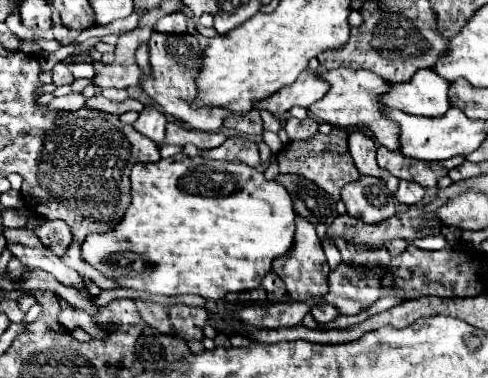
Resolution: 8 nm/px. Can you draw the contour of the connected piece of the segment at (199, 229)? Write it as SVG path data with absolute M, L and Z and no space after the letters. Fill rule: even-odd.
M178 156L178 158L162 158L156 164L136 164L132 168L130 174L130 208L126 208L126 216L118 222L118 228L104 232L104 234L90 234L86 236L86 240L82 242L82 260L86 260L92 268L96 268L98 272L102 272L106 278L116 280L120 286L124 288L136 288L136 290L146 290L152 294L166 294L166 296L176 296L176 294L198 294L206 300L222 300L228 292L246 292L246 290L254 290L260 286L262 278L272 270L272 260L286 254L288 248L292 246L294 240L294 208L292 208L292 200L290 194L286 192L286 188L278 182L270 182L264 178L264 174L256 168L250 168L246 164L240 162L224 162L224 160L204 160L200 156L196 158L186 158L186 156ZM212 166L226 166L226 174L230 174L236 182L236 190L226 194L226 196L192 196L188 194L180 182L182 178L192 172L192 170L216 170Z

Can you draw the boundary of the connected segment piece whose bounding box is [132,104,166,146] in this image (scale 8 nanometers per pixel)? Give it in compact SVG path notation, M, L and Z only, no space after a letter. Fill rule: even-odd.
M148 104L140 112L140 116L132 124L132 128L136 132L148 136L150 140L154 140L158 146L162 146L162 142L164 142L164 128L166 128L166 116L162 112L158 112L152 104Z

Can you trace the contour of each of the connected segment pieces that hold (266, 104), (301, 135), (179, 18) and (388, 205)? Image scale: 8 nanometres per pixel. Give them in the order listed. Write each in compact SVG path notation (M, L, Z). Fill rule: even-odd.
M304 70L298 80L282 90L278 90L270 100L262 100L262 104L254 104L256 110L266 110L274 116L282 116L294 106L304 106L308 108L316 100L320 100L328 92L328 84L318 80L314 72Z
M290 118L284 124L284 130L286 130L290 140L306 140L306 138L310 138L310 136L314 136L318 132L318 122L310 120L310 118L304 118L304 120Z
M172 12L160 20L156 30L166 32L166 34L182 34L186 32L186 18L182 12Z
M360 176L360 180L346 184L342 188L342 202L346 204L350 216L366 224L378 224L396 212L394 198L382 180L372 176Z

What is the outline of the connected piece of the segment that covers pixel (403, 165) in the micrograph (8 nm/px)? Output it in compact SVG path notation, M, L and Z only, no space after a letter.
M382 146L378 148L376 158L378 158L380 168L386 168L388 172L392 172L400 180L418 182L424 188L434 188L438 184L438 180L448 174L448 170L452 170L454 166L460 166L464 160L462 156L454 156L454 158L444 160L444 162L426 164L422 160L410 160L410 158L402 156L400 152L390 152Z

